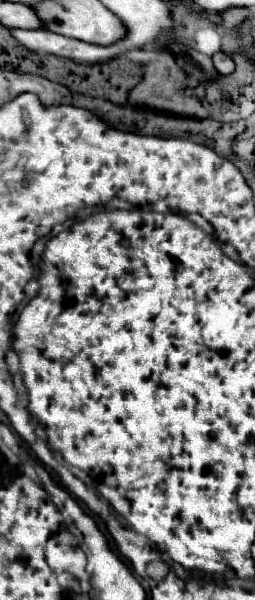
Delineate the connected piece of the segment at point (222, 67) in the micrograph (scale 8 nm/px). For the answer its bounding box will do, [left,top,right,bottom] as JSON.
[213,52,235,74]

